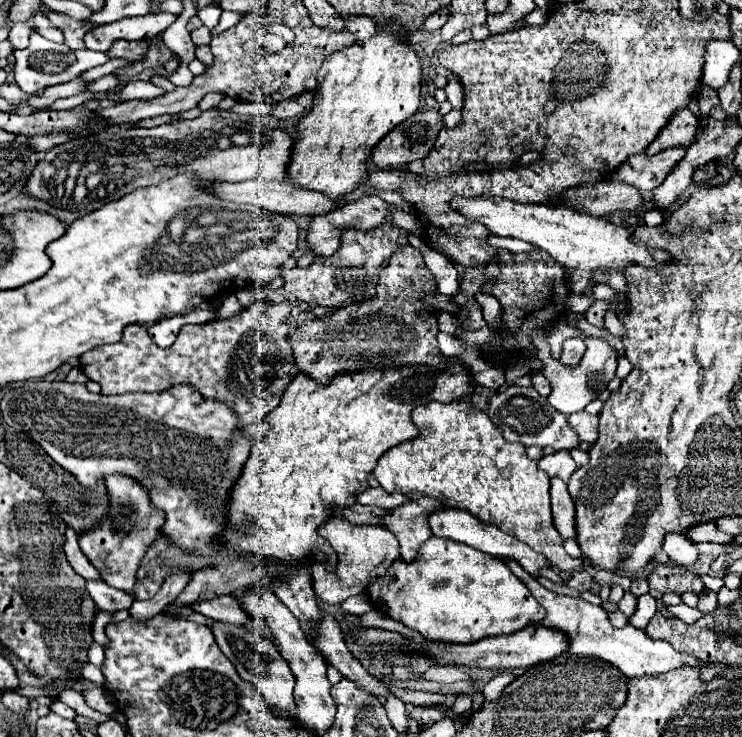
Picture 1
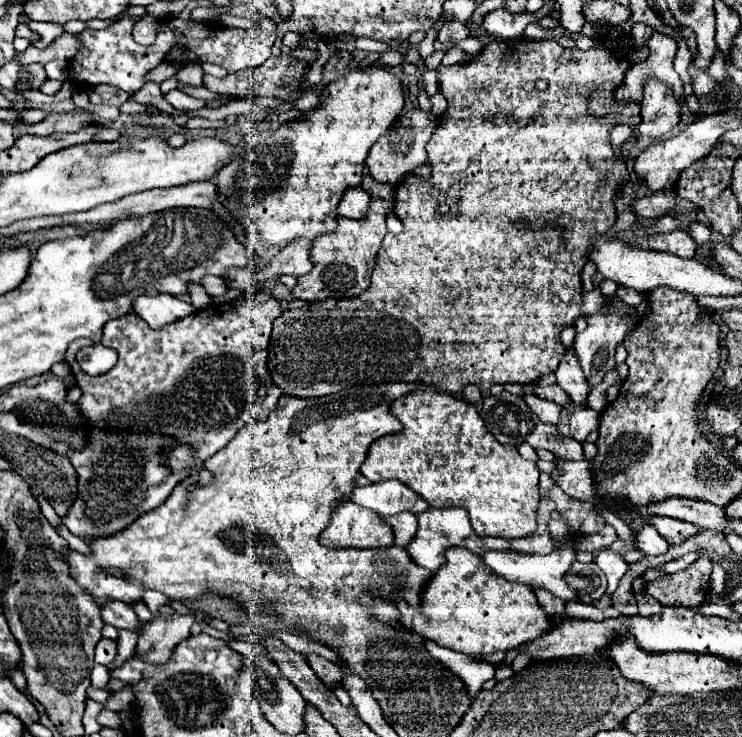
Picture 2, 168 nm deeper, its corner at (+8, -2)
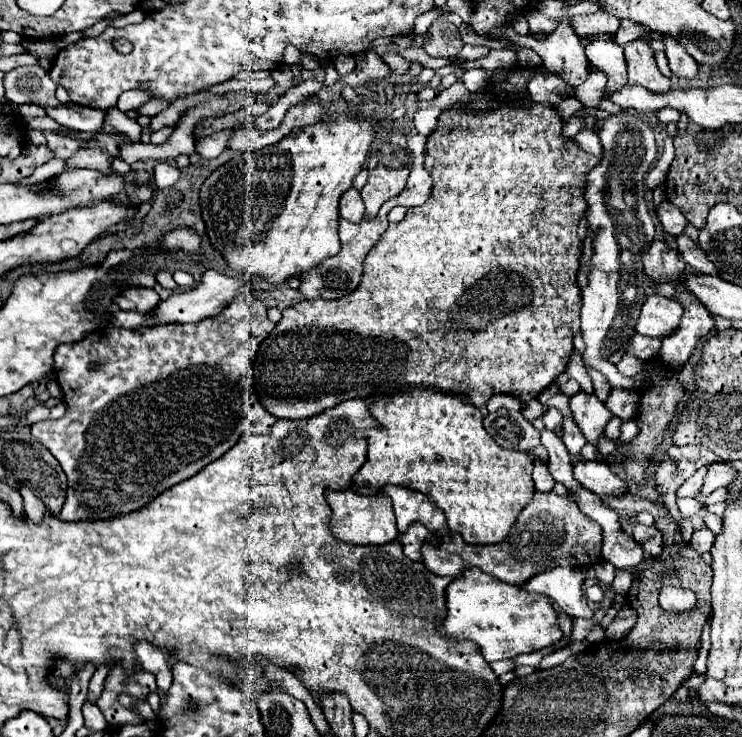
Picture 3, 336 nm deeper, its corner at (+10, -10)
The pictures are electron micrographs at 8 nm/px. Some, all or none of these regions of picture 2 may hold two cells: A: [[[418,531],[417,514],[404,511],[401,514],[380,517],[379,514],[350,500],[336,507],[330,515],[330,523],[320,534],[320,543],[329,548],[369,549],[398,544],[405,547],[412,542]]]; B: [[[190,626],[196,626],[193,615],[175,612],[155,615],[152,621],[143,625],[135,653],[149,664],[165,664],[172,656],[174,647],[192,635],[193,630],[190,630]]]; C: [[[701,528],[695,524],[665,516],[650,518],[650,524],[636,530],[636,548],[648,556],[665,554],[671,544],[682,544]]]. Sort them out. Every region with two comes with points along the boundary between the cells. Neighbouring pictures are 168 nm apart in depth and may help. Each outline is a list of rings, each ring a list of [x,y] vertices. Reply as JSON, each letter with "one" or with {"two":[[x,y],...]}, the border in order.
{"A":{"two":[[383,517],[392,530],[395,542]]},"B":"one","C":{"two":[[649,524],[660,534],[670,544]]}}

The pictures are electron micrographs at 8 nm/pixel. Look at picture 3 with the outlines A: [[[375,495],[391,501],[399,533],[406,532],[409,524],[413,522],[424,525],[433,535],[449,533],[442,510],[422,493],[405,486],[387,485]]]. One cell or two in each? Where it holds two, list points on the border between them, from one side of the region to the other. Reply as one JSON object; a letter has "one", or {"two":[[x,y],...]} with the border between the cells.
{"A":"one"}

